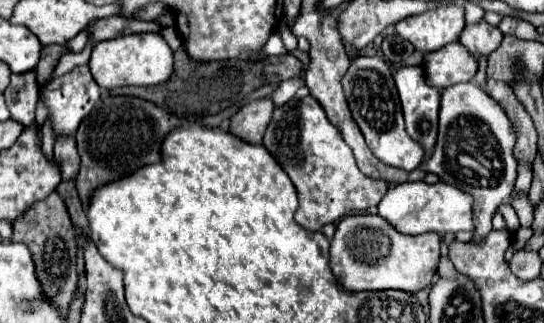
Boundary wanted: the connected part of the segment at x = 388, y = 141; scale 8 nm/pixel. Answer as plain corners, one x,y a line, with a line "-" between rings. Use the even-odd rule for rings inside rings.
356,57
352,59
346,75
342,77
342,89
352,113
352,119
360,127
366,145
370,151
384,161
386,165
400,167
406,171
412,171
420,167
424,153
418,143
414,143
408,133
404,131
404,119
402,119
402,107
398,99
398,91
394,85
394,77
382,57

